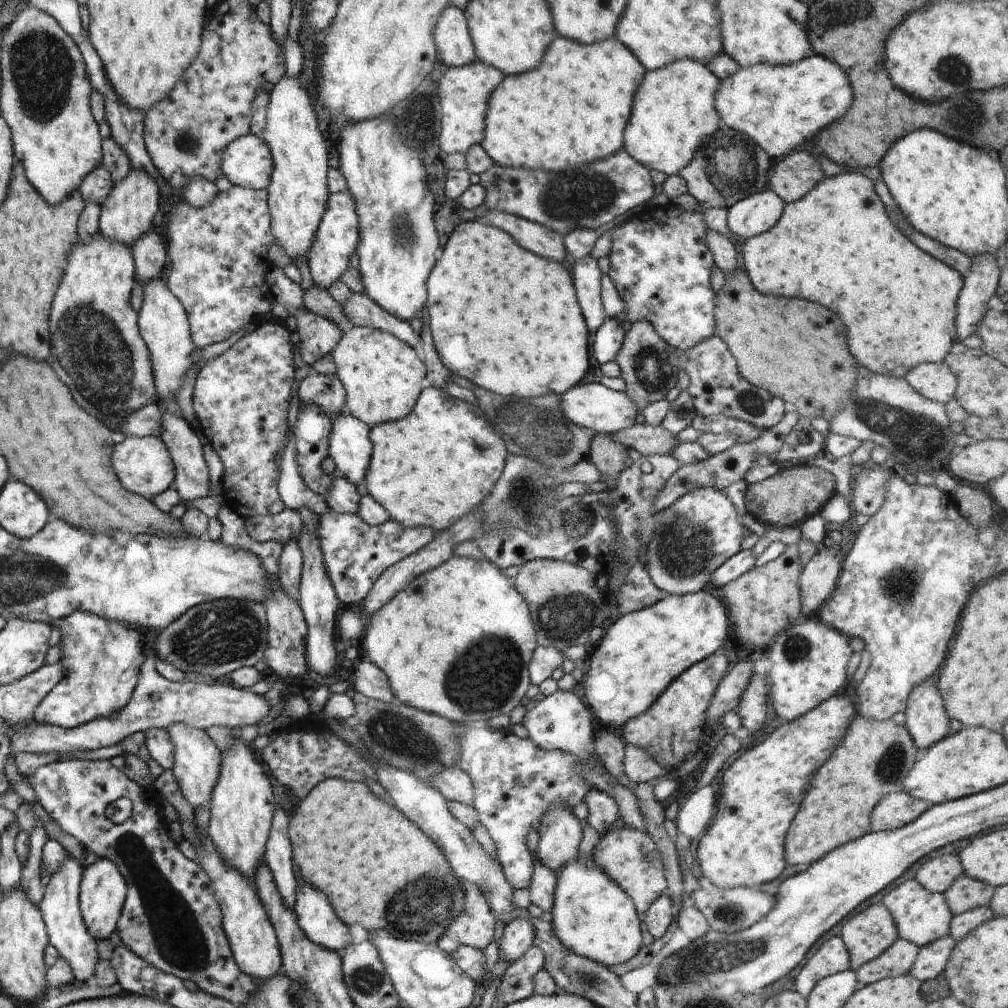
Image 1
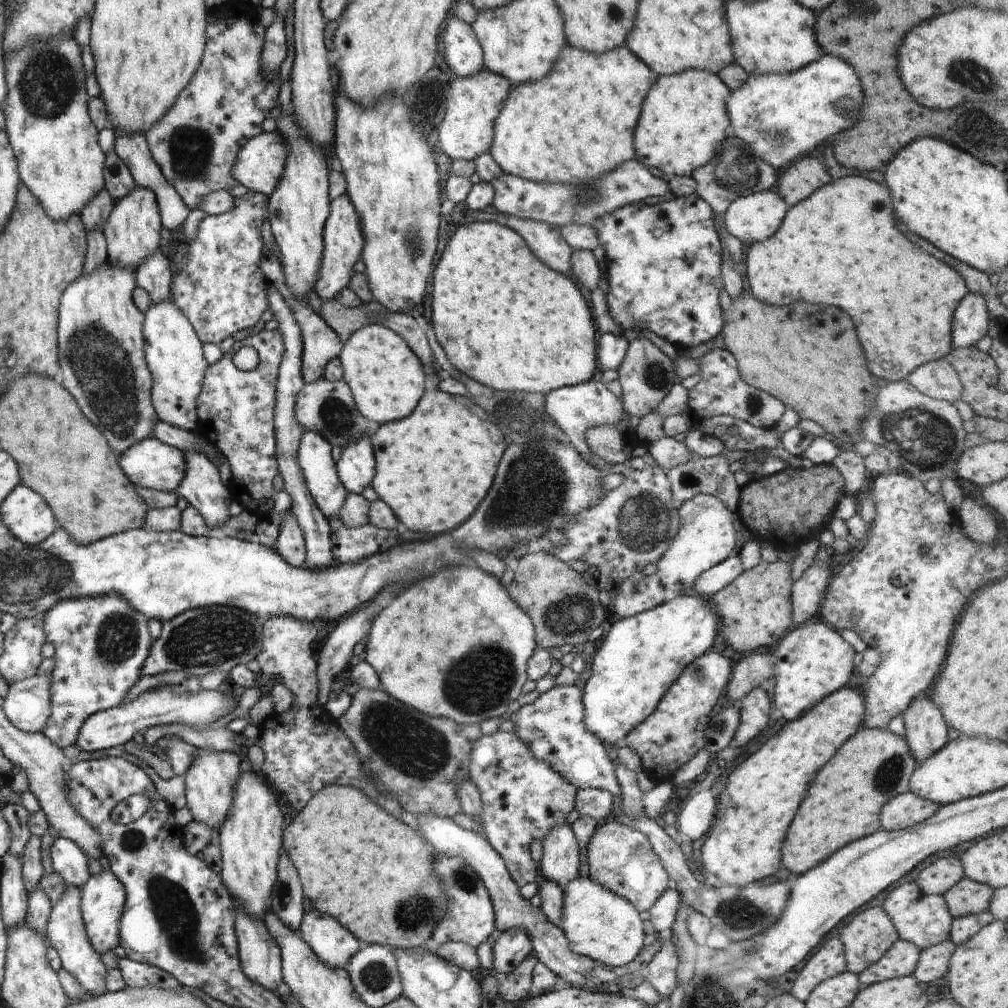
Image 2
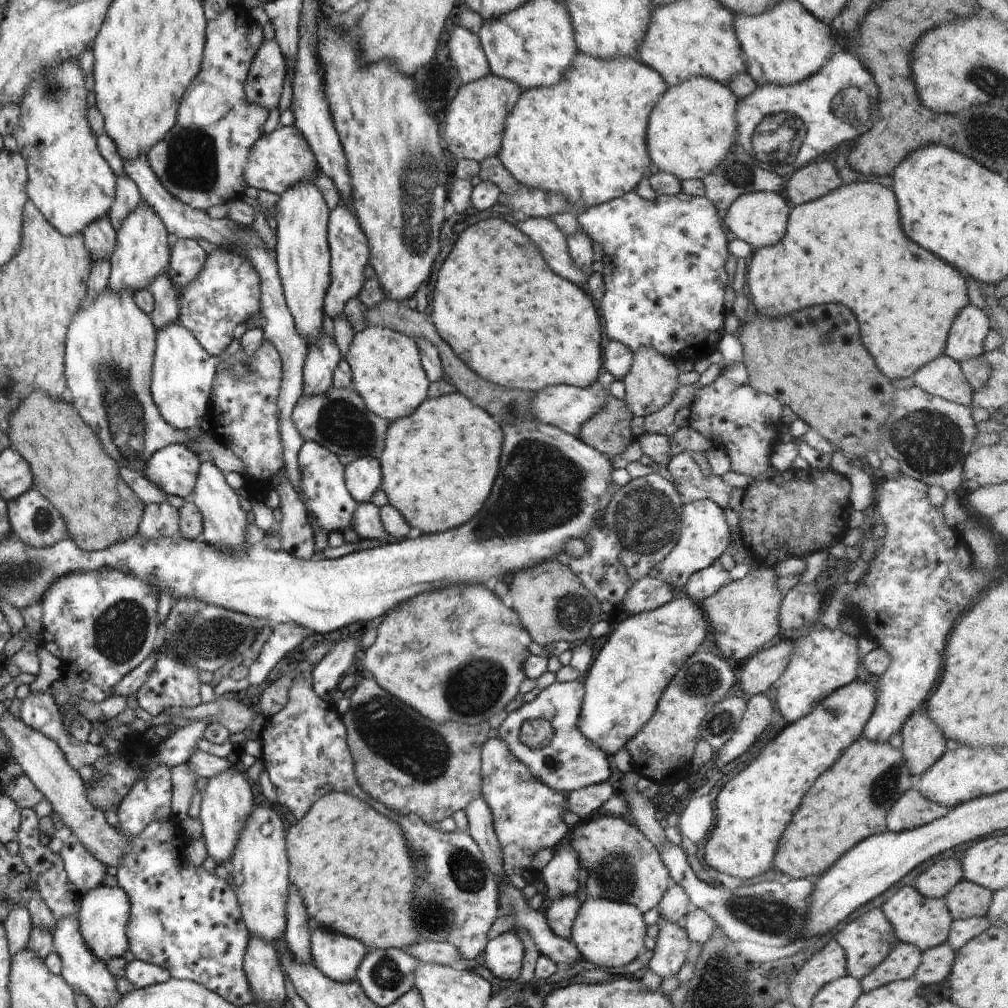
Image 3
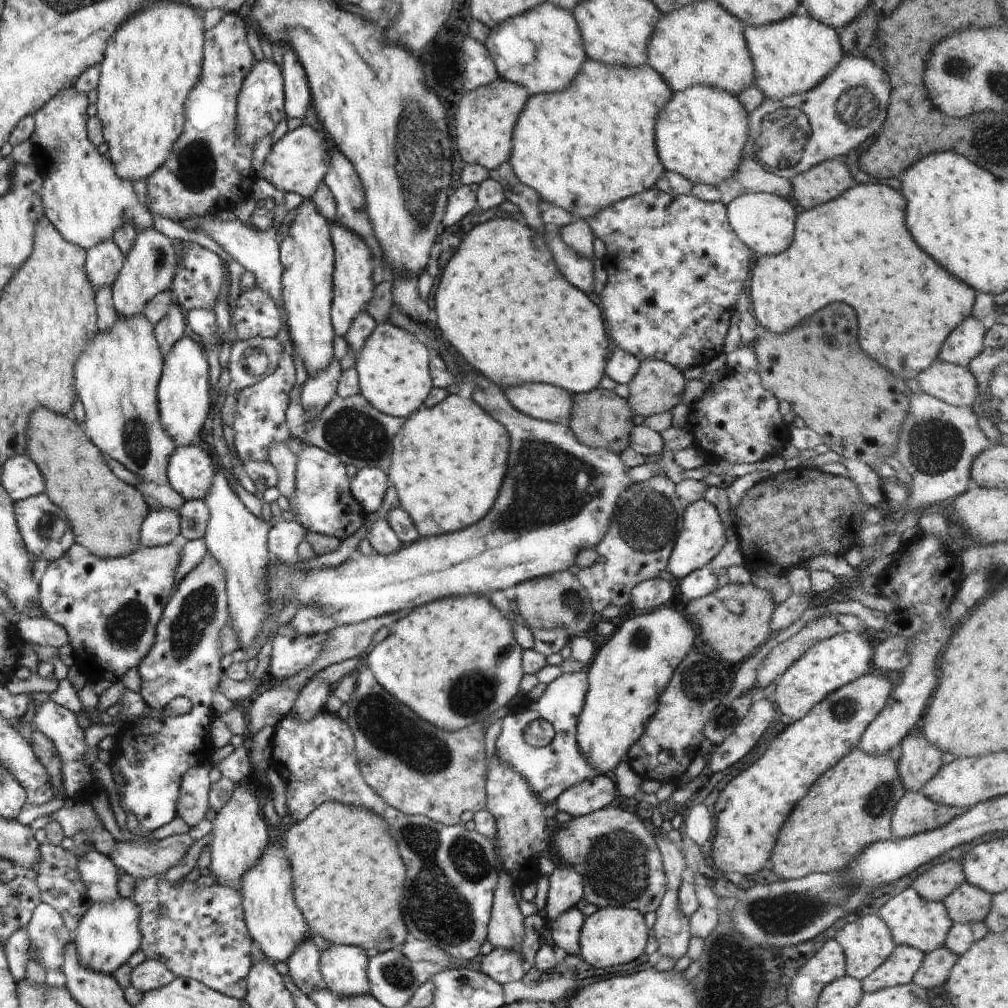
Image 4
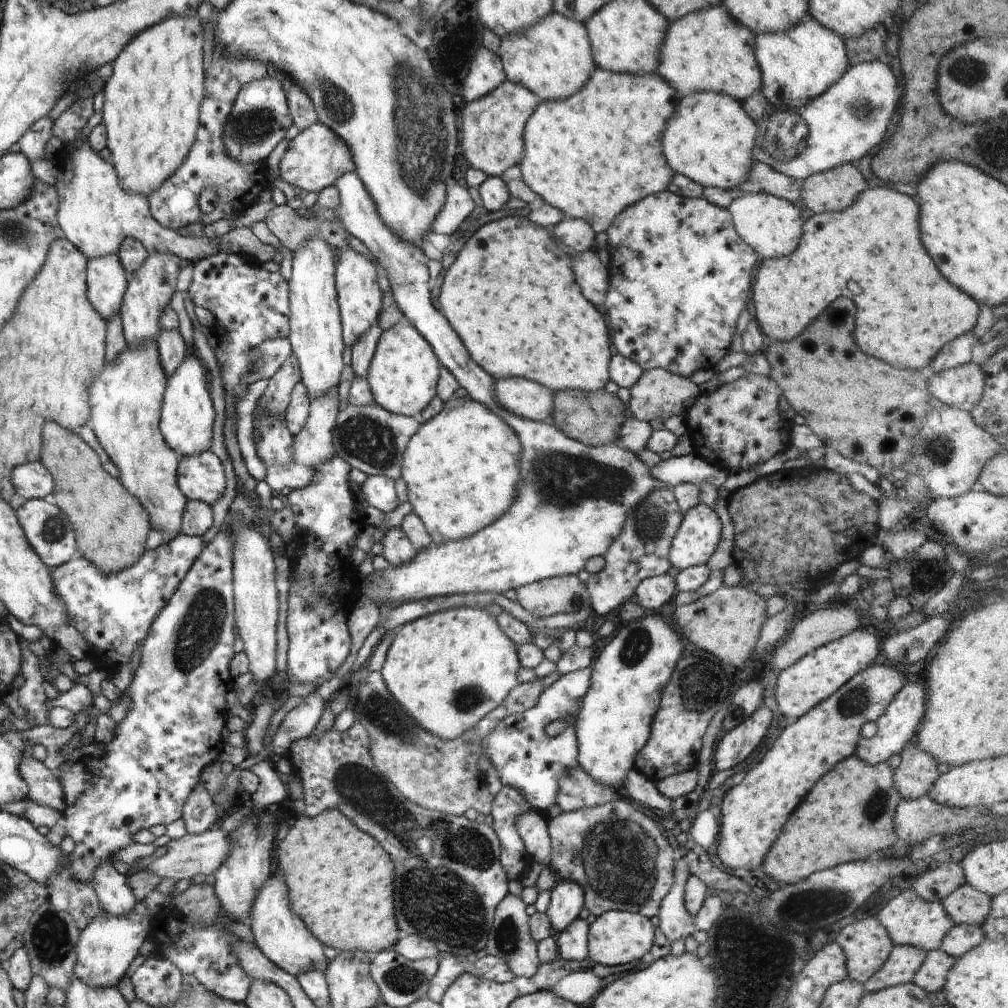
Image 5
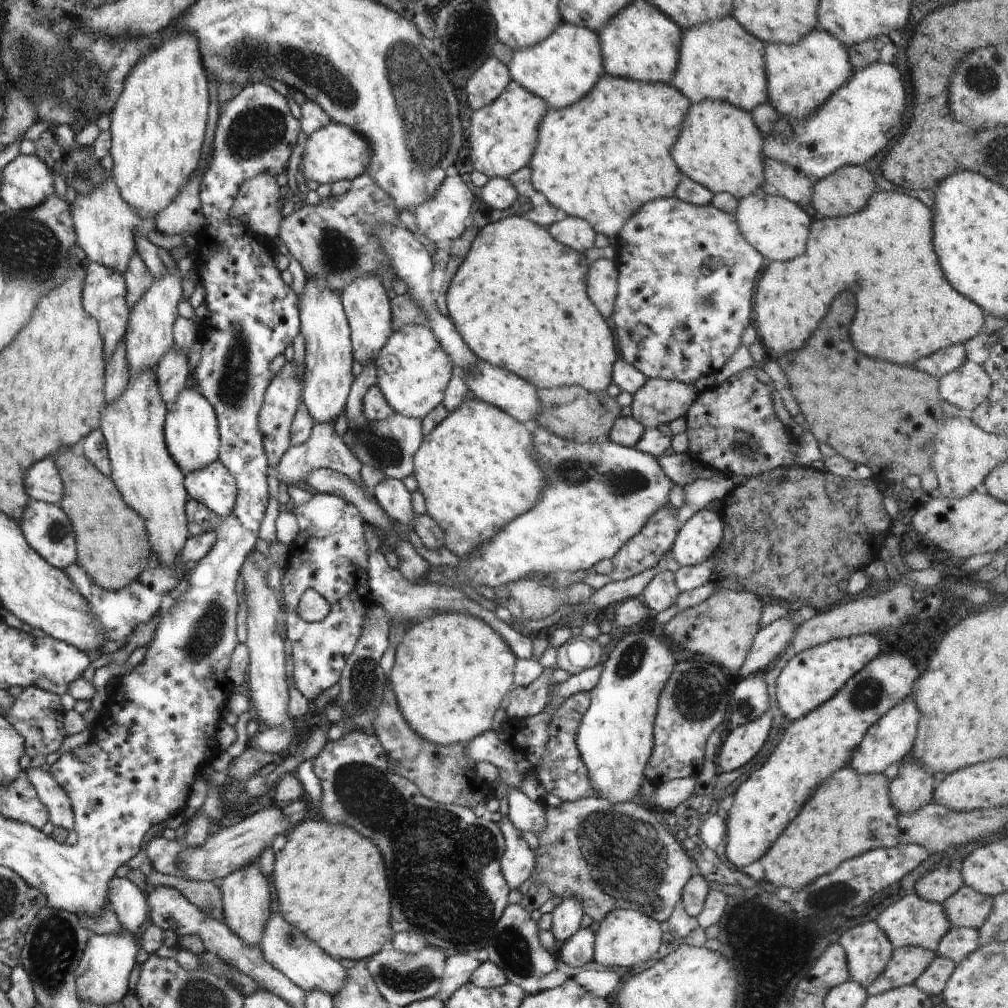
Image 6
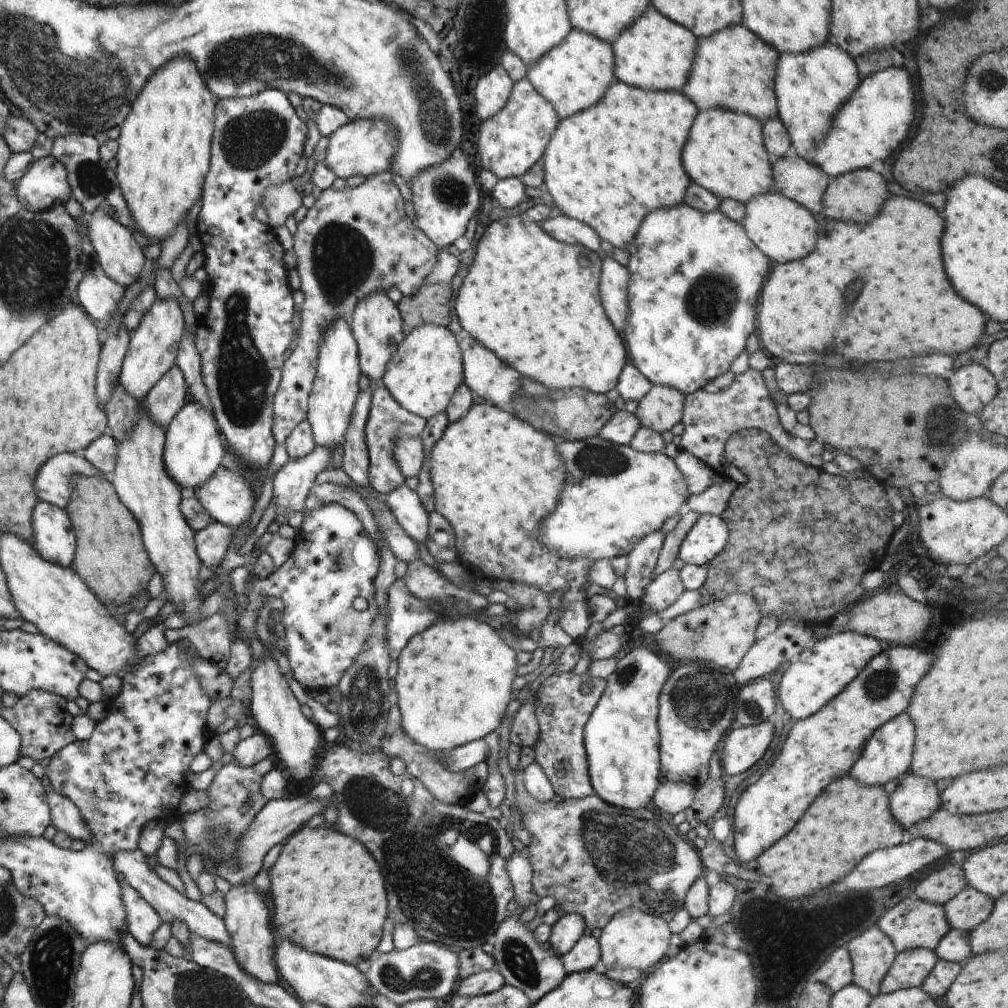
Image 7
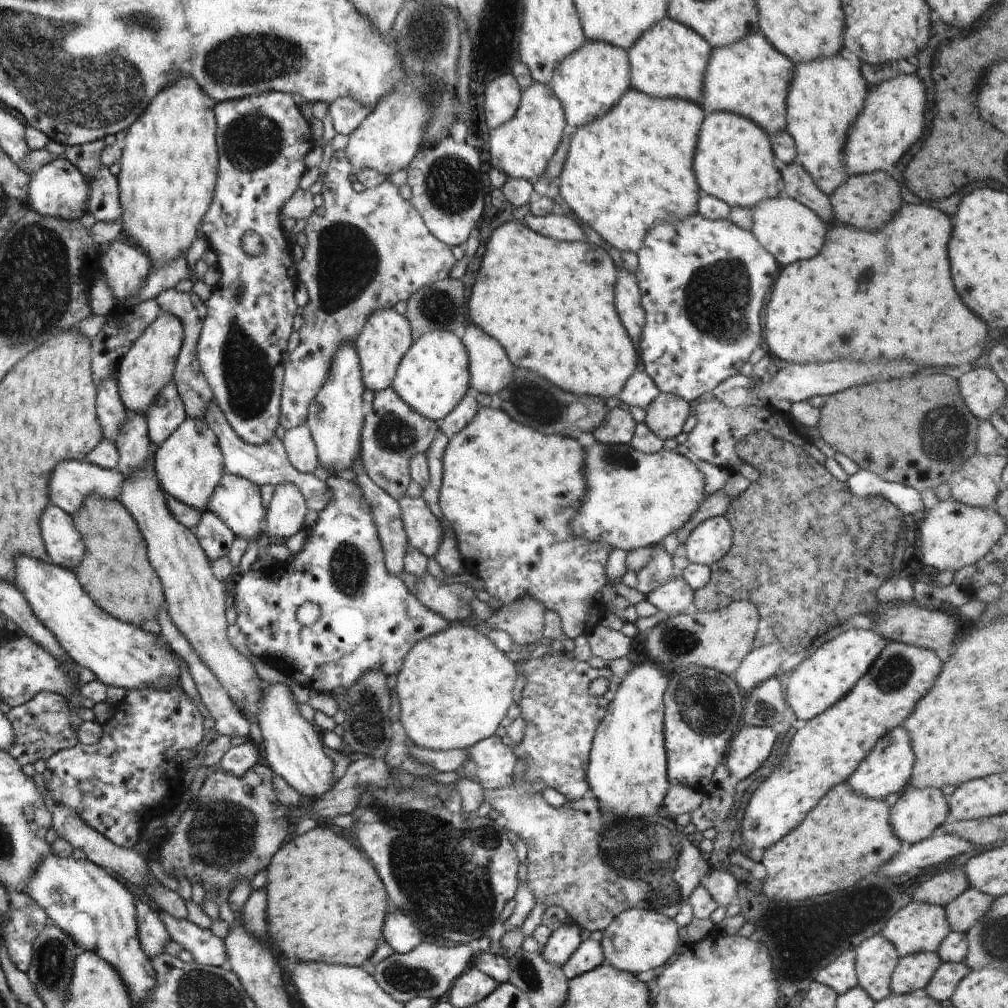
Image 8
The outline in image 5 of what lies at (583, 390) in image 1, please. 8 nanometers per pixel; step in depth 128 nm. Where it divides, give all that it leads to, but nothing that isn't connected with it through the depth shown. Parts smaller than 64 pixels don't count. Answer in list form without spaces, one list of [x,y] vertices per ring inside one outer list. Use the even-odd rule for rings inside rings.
[[[500,378],[494,382],[498,404],[512,414],[532,421],[550,421],[554,393],[546,386],[524,378]]]

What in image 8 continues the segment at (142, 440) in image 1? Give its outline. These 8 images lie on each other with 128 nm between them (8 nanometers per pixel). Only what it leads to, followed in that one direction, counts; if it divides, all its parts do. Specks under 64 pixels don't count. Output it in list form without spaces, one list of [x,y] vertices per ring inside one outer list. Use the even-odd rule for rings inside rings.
[[[225,472],[208,501],[207,510],[212,511],[219,519],[222,519],[237,537],[246,538],[250,543],[255,541],[256,536],[262,530],[265,530],[266,511],[262,505],[260,487],[247,478]]]

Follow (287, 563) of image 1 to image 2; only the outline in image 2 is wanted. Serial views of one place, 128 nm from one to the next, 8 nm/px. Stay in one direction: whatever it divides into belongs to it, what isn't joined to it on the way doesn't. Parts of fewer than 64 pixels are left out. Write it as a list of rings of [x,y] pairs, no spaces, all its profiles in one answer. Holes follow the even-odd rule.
[[[288,510],[280,525],[279,535],[275,542],[275,550],[290,565],[304,567],[306,547],[302,529],[296,517]]]

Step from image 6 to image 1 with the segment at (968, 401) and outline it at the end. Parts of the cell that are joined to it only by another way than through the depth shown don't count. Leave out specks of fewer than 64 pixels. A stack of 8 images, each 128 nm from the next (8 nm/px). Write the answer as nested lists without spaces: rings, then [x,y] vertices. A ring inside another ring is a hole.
[[[945,361],[919,364],[911,368],[904,378],[918,394],[934,402],[946,405],[954,398],[957,380]]]

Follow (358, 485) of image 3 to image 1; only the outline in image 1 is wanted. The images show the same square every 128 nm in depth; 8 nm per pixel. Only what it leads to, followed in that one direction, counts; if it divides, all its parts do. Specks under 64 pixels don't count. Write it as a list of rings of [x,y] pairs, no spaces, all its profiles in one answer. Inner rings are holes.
[[[350,414],[332,420],[328,452],[336,470],[353,485],[365,482],[374,445],[369,437],[371,427]]]

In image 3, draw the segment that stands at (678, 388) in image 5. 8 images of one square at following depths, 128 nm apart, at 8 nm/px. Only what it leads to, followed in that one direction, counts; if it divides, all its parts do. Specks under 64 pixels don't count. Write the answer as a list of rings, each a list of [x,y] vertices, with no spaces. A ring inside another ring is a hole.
[[[640,347],[633,353],[633,363],[628,374],[621,380],[625,384],[625,401],[636,416],[648,416],[658,412],[671,401],[680,386],[677,369],[672,359],[661,355],[650,347]]]

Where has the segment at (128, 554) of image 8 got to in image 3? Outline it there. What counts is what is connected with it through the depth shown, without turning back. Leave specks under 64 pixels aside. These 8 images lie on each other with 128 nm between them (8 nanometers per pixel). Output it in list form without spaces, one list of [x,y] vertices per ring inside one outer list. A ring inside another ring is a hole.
[[[32,392],[24,400],[24,406],[16,410],[16,418],[12,418],[12,448],[32,462],[33,488],[45,495],[52,506],[60,511],[67,523],[70,538],[83,551],[103,551],[117,542],[136,536],[145,509],[143,502],[121,478],[118,463],[104,450],[96,434],[84,424],[70,404],[56,402],[42,392]]]

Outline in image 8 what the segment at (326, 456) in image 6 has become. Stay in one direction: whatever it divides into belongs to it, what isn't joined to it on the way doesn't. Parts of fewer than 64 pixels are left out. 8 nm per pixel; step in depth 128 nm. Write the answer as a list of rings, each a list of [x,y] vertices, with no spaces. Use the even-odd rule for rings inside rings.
[[[286,483],[284,485],[277,485],[273,495],[273,500],[265,514],[265,531],[268,536],[275,536],[279,542],[272,544],[280,544],[285,542],[297,532],[300,532],[304,527],[305,514],[307,513],[307,506],[305,498],[302,493],[294,486],[294,483]]]

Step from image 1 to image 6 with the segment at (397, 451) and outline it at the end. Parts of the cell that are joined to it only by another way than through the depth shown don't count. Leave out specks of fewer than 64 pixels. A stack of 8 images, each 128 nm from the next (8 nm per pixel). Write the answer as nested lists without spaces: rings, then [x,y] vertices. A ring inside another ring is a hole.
[[[474,399],[462,400],[462,404],[458,404],[428,436],[422,438],[422,444],[414,454],[412,475],[418,491],[424,496],[426,515],[444,532],[444,548],[459,559],[470,558],[470,554],[494,538],[502,526],[518,514],[534,508],[540,500],[546,482],[532,446],[530,429],[530,425],[520,424],[496,406]]]

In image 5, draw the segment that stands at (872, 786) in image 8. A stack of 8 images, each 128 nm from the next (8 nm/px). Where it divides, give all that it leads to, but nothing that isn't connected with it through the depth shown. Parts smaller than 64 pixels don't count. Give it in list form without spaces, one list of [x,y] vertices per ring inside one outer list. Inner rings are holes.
[[[916,679],[904,684],[902,690],[888,704],[887,710],[875,722],[876,734],[872,738],[860,738],[855,756],[867,765],[878,765],[888,762],[890,756],[900,754],[906,742],[916,739],[918,729],[922,723],[927,702],[927,685]]]

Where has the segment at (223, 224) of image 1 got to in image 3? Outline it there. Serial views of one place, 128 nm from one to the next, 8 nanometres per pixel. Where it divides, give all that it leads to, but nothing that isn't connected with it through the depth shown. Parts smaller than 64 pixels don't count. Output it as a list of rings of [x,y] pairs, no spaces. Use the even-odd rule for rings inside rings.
[[[217,247],[212,254],[207,254],[205,266],[200,276],[183,291],[178,292],[179,322],[186,327],[196,340],[211,356],[222,354],[235,335],[240,332],[248,317],[260,313],[261,280],[254,267],[243,255],[239,255],[233,247]]]

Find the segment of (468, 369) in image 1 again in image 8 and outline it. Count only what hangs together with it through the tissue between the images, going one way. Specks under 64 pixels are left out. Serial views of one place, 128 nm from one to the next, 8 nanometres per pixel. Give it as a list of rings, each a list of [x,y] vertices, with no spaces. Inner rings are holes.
[[[505,222],[496,228],[488,239],[487,250],[483,256],[482,264],[468,301],[469,316],[474,324],[478,325],[486,334],[496,339],[504,347],[510,362],[516,368],[531,370],[569,393],[582,396],[592,395],[603,399],[612,398],[612,396],[620,394],[627,380],[633,375],[637,365],[636,359],[640,357],[615,307],[615,284],[617,283],[618,275],[619,268],[614,265],[612,257],[602,247],[594,243],[585,240],[574,242],[559,241],[530,230],[522,222]]]

